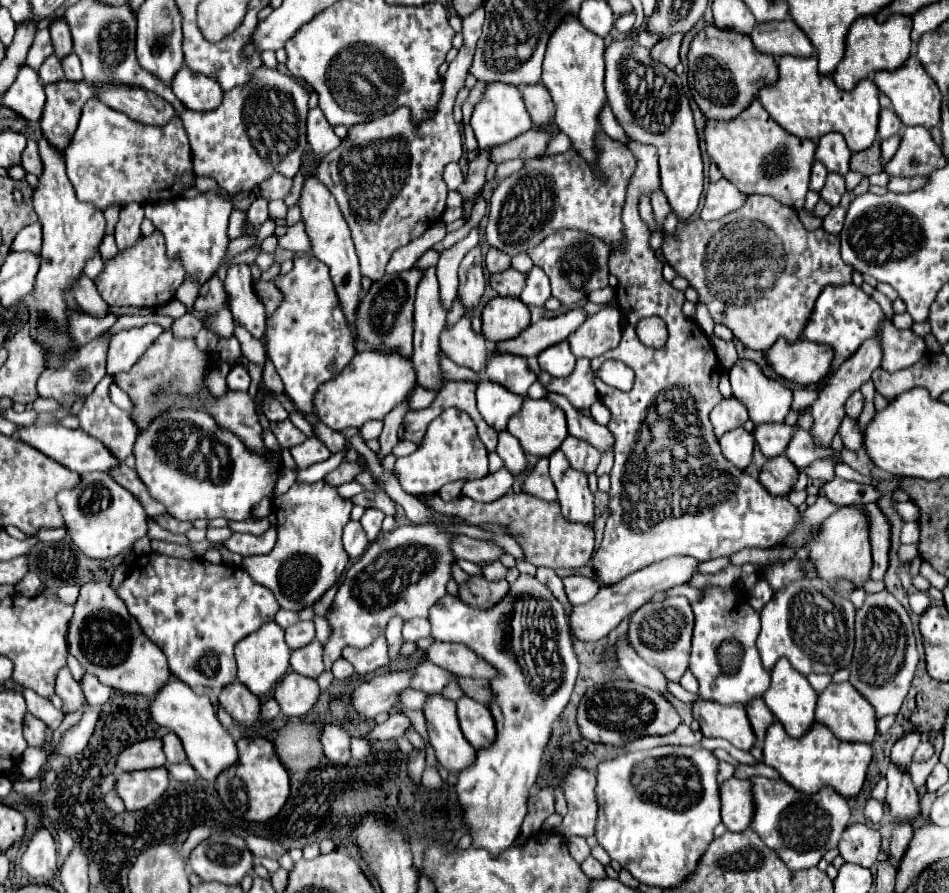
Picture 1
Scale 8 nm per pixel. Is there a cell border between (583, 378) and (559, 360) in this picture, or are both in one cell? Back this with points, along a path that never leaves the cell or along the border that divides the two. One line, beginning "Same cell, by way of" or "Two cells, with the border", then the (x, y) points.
Two cells, with the border (542, 371), (549, 373), (552, 377), (568, 377), (568, 375), (570, 375), (570, 373), (572, 373), (572, 371), (575, 369), (577, 358)

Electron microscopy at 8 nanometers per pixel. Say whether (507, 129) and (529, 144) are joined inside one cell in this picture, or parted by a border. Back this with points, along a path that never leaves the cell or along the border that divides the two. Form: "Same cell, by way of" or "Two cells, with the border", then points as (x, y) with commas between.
Two cells, with the border (489, 150), (489, 148), (505, 145), (510, 141), (516, 140), (519, 136), (523, 136), (524, 133), (533, 129), (533, 127)

